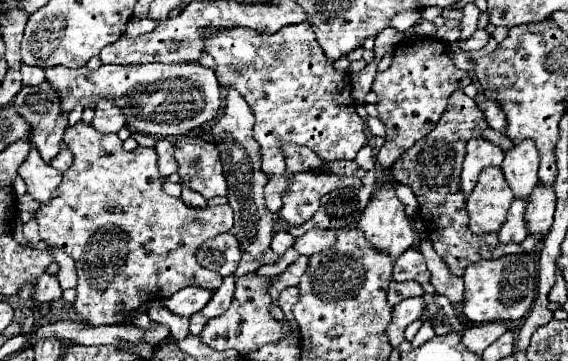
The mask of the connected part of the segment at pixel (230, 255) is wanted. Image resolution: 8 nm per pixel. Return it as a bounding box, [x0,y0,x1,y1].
[196,233,240,277]

